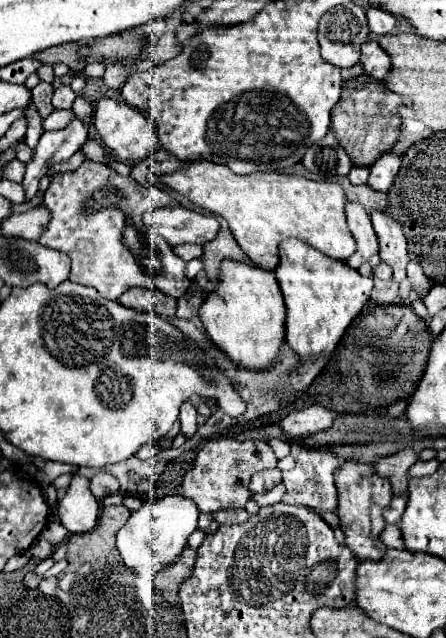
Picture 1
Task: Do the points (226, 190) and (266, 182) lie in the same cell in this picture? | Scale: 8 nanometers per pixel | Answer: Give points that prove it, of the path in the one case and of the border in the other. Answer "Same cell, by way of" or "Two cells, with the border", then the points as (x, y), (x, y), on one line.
Same cell, by way of (250, 195)

